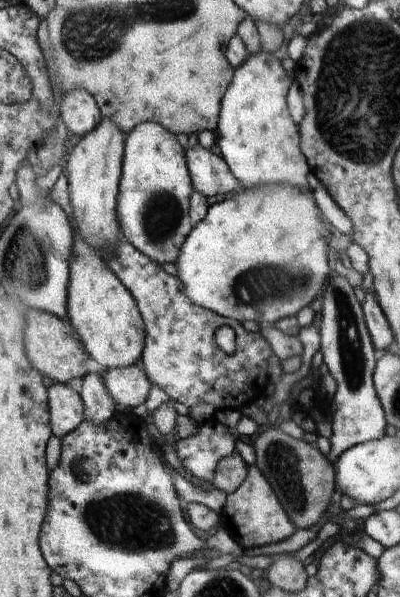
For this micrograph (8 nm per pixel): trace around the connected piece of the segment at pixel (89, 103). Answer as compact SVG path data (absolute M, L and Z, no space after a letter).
M80 88L70 93L64 92L60 113L70 135L74 134L78 137L84 137L90 131L94 131L103 118L92 95Z

